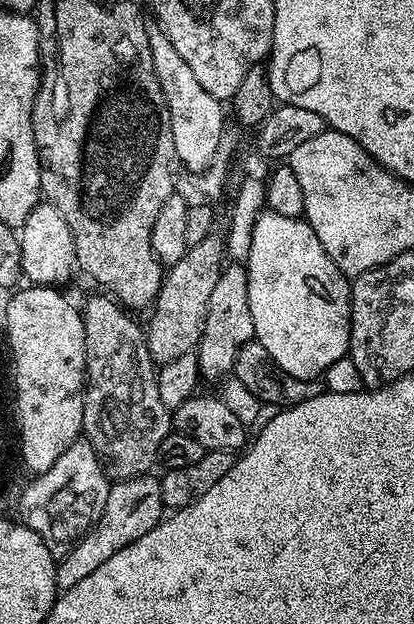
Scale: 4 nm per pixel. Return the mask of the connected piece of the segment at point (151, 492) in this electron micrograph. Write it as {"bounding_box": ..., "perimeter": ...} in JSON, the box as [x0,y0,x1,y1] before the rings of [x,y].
{"bounding_box":[57,474,165,589],"perimeter":[[[156,474],[114,482],[107,493],[107,505],[103,505],[103,513],[96,523],[64,552],[66,555],[62,559],[60,556],[57,563],[58,588],[64,589],[83,581],[83,577],[99,569],[103,561],[115,557],[119,549],[131,545],[131,541],[139,541],[143,533],[151,533],[151,529],[155,529],[155,525],[161,522],[165,510],[161,481]]]}

